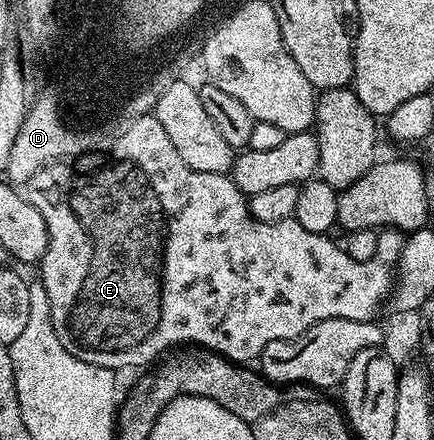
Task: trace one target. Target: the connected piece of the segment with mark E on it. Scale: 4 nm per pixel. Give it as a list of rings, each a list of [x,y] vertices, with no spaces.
[[[151,113],[147,118],[143,118],[143,122],[139,122],[139,126],[135,126],[135,130],[131,130],[131,134],[127,134],[127,138],[123,139],[119,148],[121,152],[117,152],[116,158],[111,158],[107,166],[99,166],[99,162],[80,162],[78,158],[53,162],[35,172],[25,183],[26,198],[37,208],[37,212],[41,212],[47,225],[47,247],[43,257],[37,263],[37,269],[39,269],[37,278],[42,282],[49,296],[53,332],[57,332],[57,340],[61,340],[65,352],[77,356],[77,360],[85,360],[94,366],[103,366],[107,370],[116,372],[122,371],[122,366],[147,368],[160,356],[166,355],[170,351],[167,349],[174,342],[183,342],[179,344],[194,344],[204,350],[213,350],[236,364],[251,364],[258,359],[265,344],[273,344],[273,340],[289,340],[293,336],[301,336],[301,332],[305,332],[321,320],[340,318],[373,322],[380,317],[379,309],[382,308],[387,293],[389,293],[388,298],[392,293],[393,283],[397,278],[399,258],[403,254],[405,238],[400,231],[394,228],[384,229],[379,234],[379,250],[373,256],[373,260],[358,262],[353,260],[353,256],[347,254],[342,245],[335,246],[330,233],[305,232],[301,224],[294,220],[259,222],[251,217],[251,207],[245,196],[265,192],[268,188],[277,188],[281,184],[299,186],[316,177],[319,169],[319,140],[314,133],[288,134],[285,140],[281,140],[278,148],[269,148],[266,152],[247,148],[236,153],[229,176],[213,172],[197,172],[189,168],[189,164],[185,164],[185,160],[177,156],[177,148],[173,148],[165,128],[161,128],[161,120],[151,122]]]

